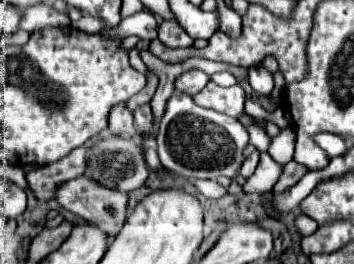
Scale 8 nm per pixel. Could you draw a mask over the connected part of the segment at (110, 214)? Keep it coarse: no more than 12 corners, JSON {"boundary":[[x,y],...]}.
{"boundary":[[75,177],[55,189],[67,211],[117,235],[127,195]]}

